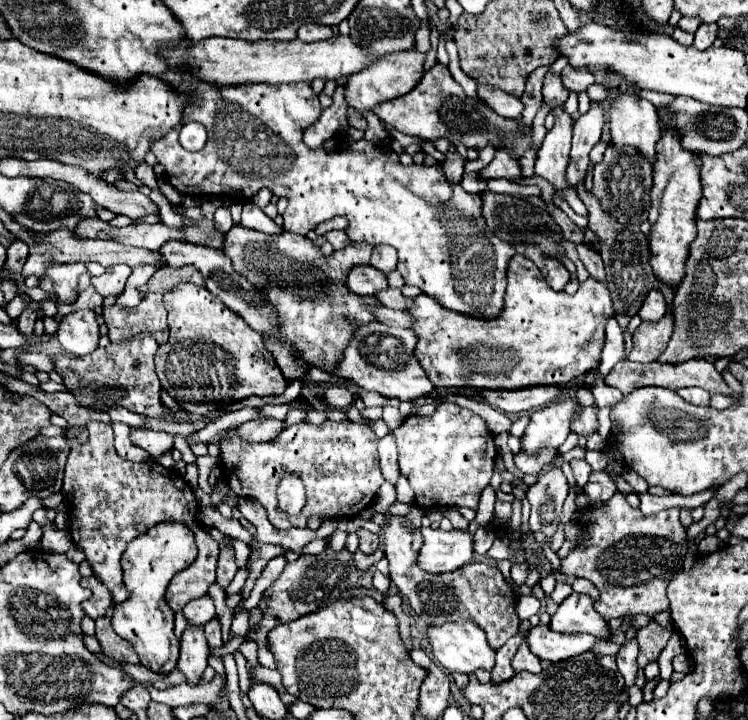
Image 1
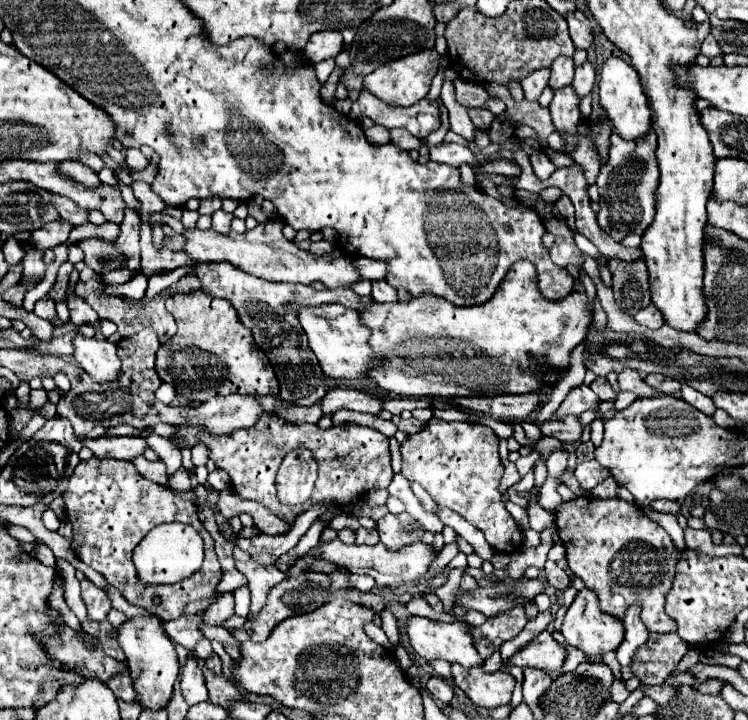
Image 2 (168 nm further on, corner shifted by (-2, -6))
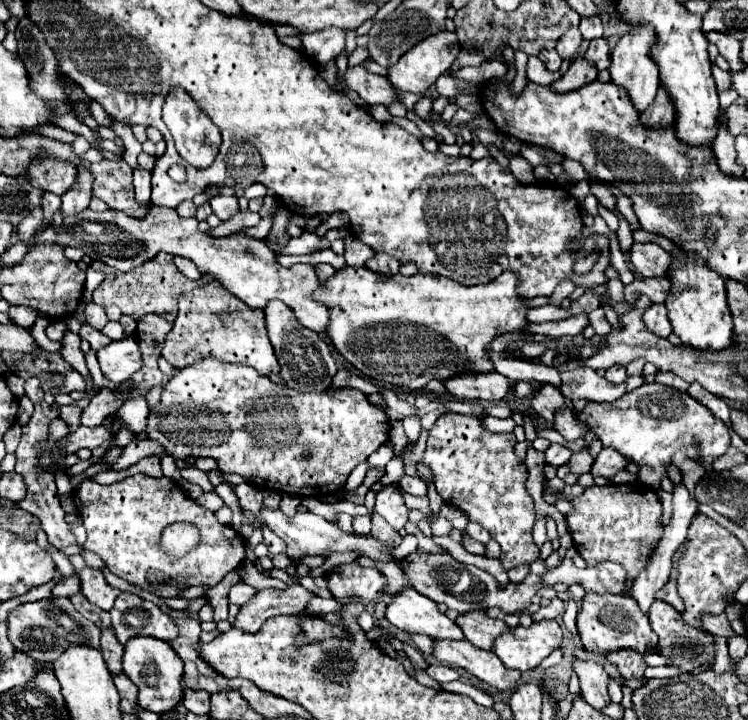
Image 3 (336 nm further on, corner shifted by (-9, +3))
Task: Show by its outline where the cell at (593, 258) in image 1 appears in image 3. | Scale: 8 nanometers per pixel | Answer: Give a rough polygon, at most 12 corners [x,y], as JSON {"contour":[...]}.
{"contour":[[613,365],[605,371],[611,383],[627,379],[623,365]]}

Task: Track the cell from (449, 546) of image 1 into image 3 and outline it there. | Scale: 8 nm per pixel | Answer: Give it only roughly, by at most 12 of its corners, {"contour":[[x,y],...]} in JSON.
{"contour":[[281,509],[243,511],[253,529],[269,527],[291,555],[361,549],[391,561],[393,547],[343,533],[315,513],[287,517]]}

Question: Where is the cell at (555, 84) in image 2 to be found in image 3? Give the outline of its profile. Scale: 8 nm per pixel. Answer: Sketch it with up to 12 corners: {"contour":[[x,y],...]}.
{"contour":[[569,29],[557,41],[563,59],[579,49],[583,37],[579,29]]}

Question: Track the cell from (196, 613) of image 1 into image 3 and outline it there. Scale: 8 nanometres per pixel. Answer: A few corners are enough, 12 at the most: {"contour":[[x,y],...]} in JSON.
{"contour":[[121,593],[111,607],[115,637],[171,641],[177,625],[155,603]]}

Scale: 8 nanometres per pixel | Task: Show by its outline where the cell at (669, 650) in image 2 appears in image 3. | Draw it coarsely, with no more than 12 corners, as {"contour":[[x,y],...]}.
{"contour":[[635,651],[607,653],[623,679],[645,679],[645,661]]}

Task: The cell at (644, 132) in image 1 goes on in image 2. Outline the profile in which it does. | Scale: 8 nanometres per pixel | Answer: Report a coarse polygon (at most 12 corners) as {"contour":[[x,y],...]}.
{"contour":[[622,58],[600,72],[600,104],[624,140],[646,138],[652,112]]}

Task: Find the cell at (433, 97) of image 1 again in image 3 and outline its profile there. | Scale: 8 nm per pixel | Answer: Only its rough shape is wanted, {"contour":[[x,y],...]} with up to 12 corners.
{"contour":[[361,65],[343,81],[369,105],[389,105],[397,97],[385,77]]}

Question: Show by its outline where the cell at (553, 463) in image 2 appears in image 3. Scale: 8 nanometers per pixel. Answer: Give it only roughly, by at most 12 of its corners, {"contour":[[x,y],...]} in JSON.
{"contour":[[569,405],[555,411],[555,431],[569,441],[583,437]]}

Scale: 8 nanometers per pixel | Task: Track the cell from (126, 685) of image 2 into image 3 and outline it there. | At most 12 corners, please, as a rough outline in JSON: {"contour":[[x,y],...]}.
{"contour":[[101,631],[101,653],[111,673],[121,673],[123,645]]}

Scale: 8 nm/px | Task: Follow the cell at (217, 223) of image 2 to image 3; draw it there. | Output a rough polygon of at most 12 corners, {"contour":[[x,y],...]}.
{"contour":[[217,195],[211,207],[221,221],[239,211],[237,197]]}

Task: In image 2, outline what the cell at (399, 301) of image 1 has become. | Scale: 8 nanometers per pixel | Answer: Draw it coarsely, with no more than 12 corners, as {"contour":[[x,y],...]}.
{"contour":[[386,280],[372,282],[374,302],[398,302]]}

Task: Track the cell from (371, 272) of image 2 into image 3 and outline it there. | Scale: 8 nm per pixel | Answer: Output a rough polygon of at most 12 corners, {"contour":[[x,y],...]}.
{"contour":[[345,239],[345,257],[351,267],[365,265],[375,255],[359,239]]}

